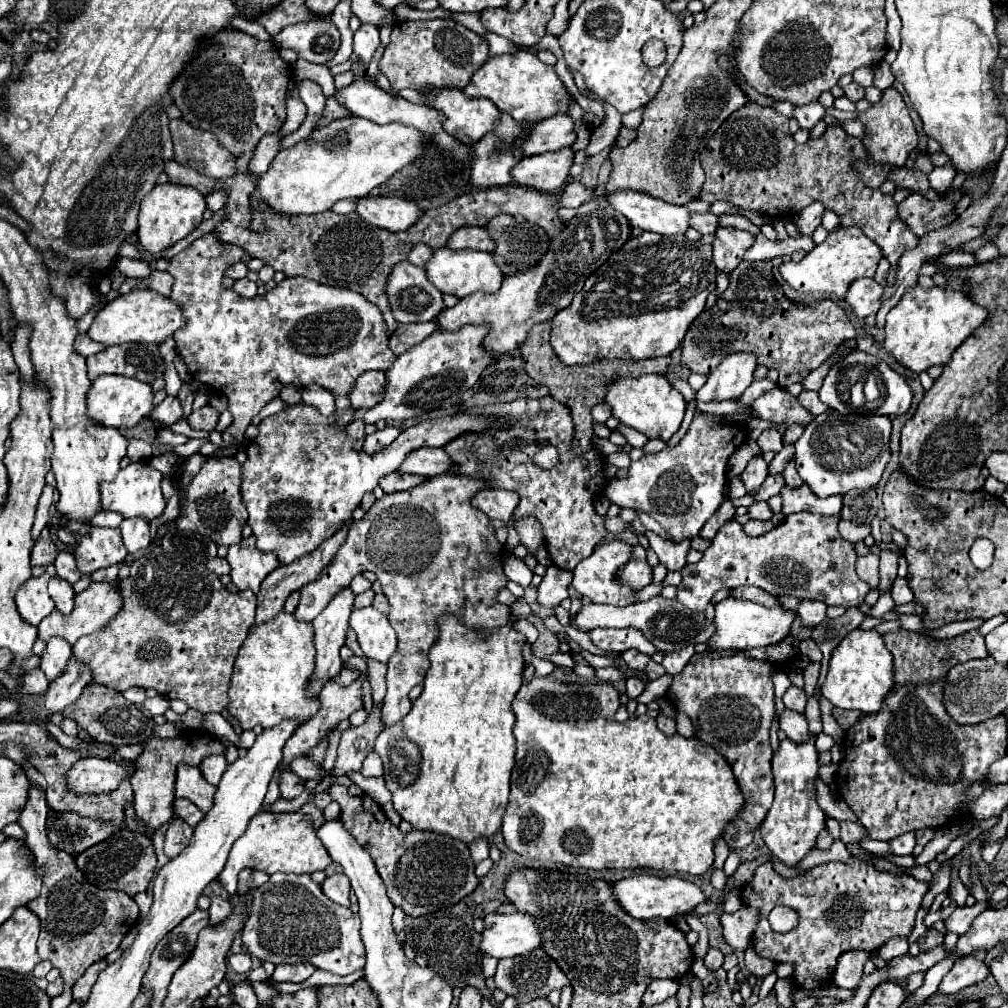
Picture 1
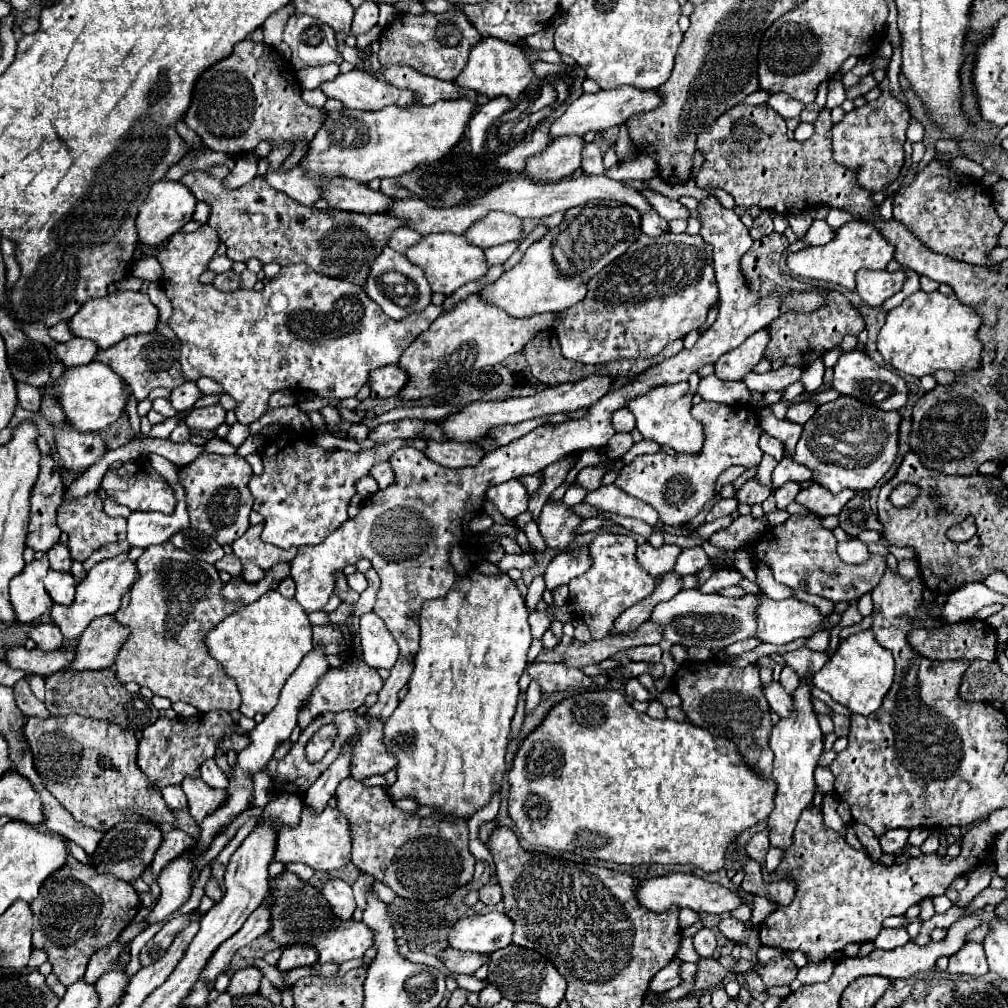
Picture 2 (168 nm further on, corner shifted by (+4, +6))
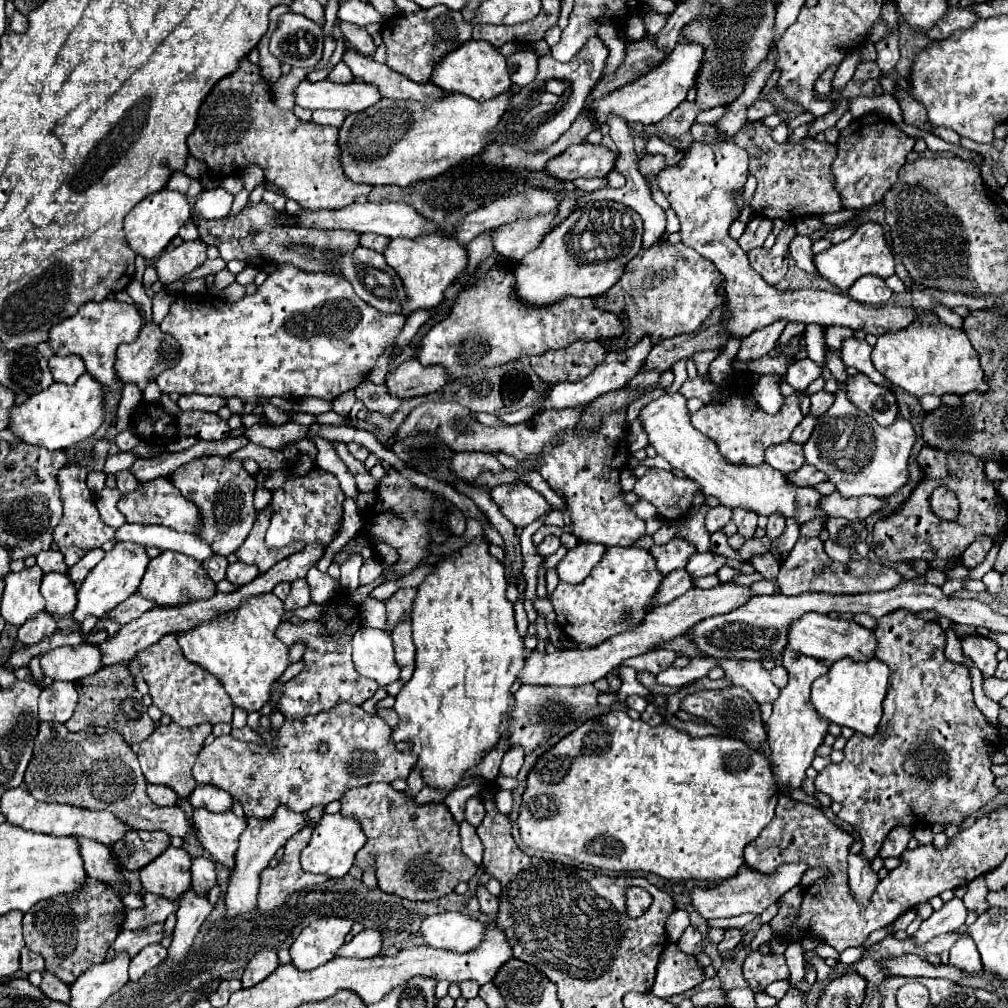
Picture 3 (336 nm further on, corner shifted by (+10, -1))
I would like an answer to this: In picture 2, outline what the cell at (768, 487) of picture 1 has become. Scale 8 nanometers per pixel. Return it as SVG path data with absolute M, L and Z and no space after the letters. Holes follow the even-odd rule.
M785 457L785 459L781 459L777 463L771 479L773 479L771 481L773 489L777 489L777 487L781 487L787 481L799 481L799 483L809 481L811 479L811 471L807 467L803 467L803 465L797 465L791 457Z

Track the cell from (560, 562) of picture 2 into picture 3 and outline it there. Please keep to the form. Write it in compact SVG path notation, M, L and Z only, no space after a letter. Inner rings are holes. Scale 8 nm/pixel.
M579 542L557 564L559 578L563 582L569 582L569 584L579 584L599 564L599 560L603 558L603 552L605 552L605 546L601 546L601 544Z

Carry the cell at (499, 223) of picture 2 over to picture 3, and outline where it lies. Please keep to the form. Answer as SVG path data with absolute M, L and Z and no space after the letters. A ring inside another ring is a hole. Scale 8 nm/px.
M557 210L553 214L541 214L541 218L529 218L529 222L511 222L509 226L499 226L493 232L495 252L509 260L521 260L527 252L541 244L541 238L553 228Z

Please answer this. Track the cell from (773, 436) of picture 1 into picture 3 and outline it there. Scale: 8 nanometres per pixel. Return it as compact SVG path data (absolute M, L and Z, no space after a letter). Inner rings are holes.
M783 442L783 444L775 444L769 446L765 452L765 462L771 464L775 470L779 472L795 472L805 464L805 456L803 456L803 444L795 444L795 442Z

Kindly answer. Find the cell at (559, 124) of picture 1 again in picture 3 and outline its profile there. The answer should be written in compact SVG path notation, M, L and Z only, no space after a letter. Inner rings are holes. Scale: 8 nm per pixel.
M677 44L675 50L649 74L641 76L639 80L627 84L621 90L611 92L607 98L595 102L595 118L599 126L607 122L609 114L619 114L629 124L641 122L641 124L657 124L661 118L665 118L673 108L677 108L685 98L687 92L695 86L697 74L701 70L701 58L703 58L703 46L699 44Z

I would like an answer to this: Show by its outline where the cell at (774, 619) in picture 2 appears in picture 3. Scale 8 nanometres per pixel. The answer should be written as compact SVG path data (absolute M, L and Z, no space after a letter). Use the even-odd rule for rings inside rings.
M805 614L805 618L799 618L793 622L789 628L789 642L787 648L801 652L805 656L817 658L817 660L827 660L829 664L835 664L841 658L851 658L855 662L869 662L875 658L875 648L877 648L877 638L873 630L863 628L855 620L843 620L843 618L829 618L827 614Z

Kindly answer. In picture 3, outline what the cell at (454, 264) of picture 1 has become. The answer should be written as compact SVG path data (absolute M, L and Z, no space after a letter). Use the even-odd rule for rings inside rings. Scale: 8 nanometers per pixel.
M425 234L421 238L397 238L389 240L389 246L383 250L387 264L399 274L405 286L405 306L401 314L407 318L415 310L431 310L435 308L443 292L449 284L453 284L459 276L463 276L467 266L467 250L451 236L443 234Z

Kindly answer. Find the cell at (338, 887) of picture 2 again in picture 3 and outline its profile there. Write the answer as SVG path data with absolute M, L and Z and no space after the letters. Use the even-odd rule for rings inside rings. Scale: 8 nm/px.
M319 918L311 922L293 942L291 958L299 970L313 970L335 958L351 930L351 920Z

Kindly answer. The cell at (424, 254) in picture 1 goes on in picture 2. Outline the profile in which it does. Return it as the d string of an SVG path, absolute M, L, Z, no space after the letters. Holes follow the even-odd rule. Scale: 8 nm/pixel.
M401 227L401 229L397 229L393 233L393 237L389 241L389 247L395 249L395 251L399 251L399 253L407 253L407 249L413 247L415 243L419 243L419 241L421 241L421 235L419 233L415 233L409 227Z

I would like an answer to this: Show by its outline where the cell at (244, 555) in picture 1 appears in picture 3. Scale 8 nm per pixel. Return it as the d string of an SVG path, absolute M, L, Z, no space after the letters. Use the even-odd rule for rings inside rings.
M265 506L261 512L257 512L257 520L253 524L251 534L247 536L243 546L237 550L239 560L245 564L255 564L261 574L267 572L271 566L275 566L277 562L281 562L283 558L305 548L305 542L293 542L293 546L283 546L281 550L273 550L273 548L265 546L265 532L269 528L269 514L271 514L269 506Z

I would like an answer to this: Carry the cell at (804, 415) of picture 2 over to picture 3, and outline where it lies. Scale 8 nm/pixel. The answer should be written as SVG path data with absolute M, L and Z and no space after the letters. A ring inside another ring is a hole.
M827 390L811 394L811 412L809 414L811 416L821 416L821 414L825 414L831 408L833 402L835 402L835 396L829 394Z

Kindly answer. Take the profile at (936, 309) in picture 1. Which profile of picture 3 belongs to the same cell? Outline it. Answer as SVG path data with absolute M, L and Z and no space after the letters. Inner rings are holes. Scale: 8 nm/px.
M919 308L917 312L919 320L913 322L913 326L899 332L887 332L877 338L877 344L871 352L875 368L895 386L903 388L907 394L913 394L917 398L925 394L965 396L977 390L985 392L987 382L983 380L979 356L971 346L967 334L963 330L955 330L941 324L933 312L925 312Z

